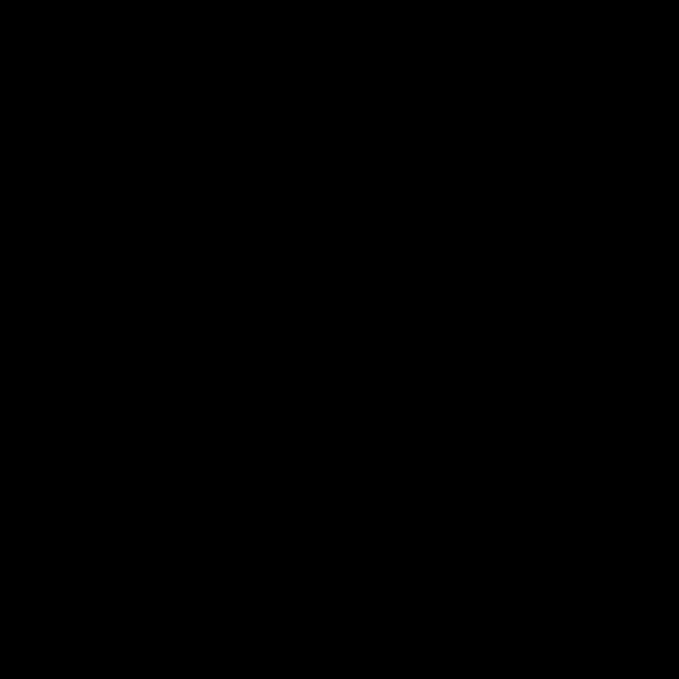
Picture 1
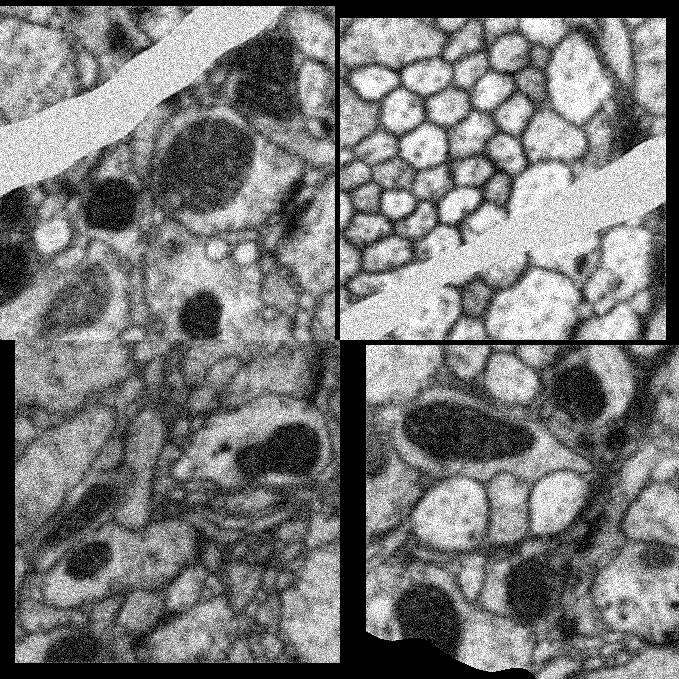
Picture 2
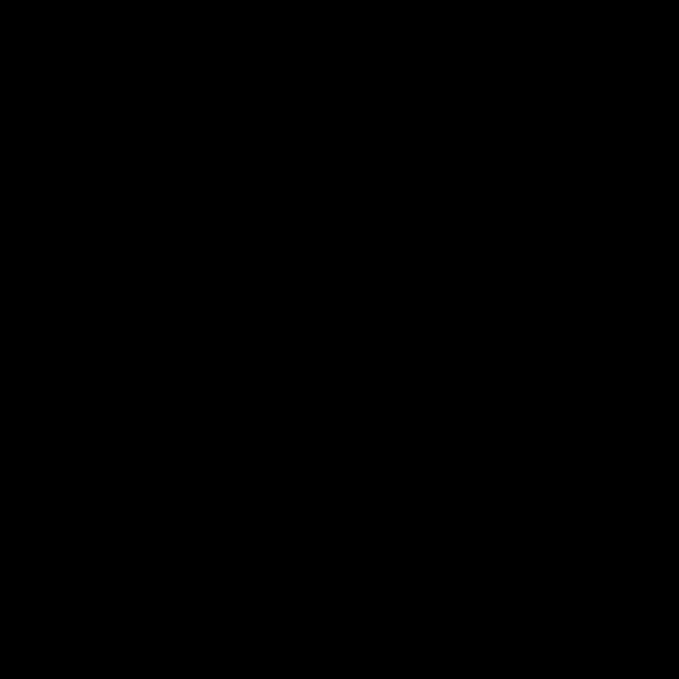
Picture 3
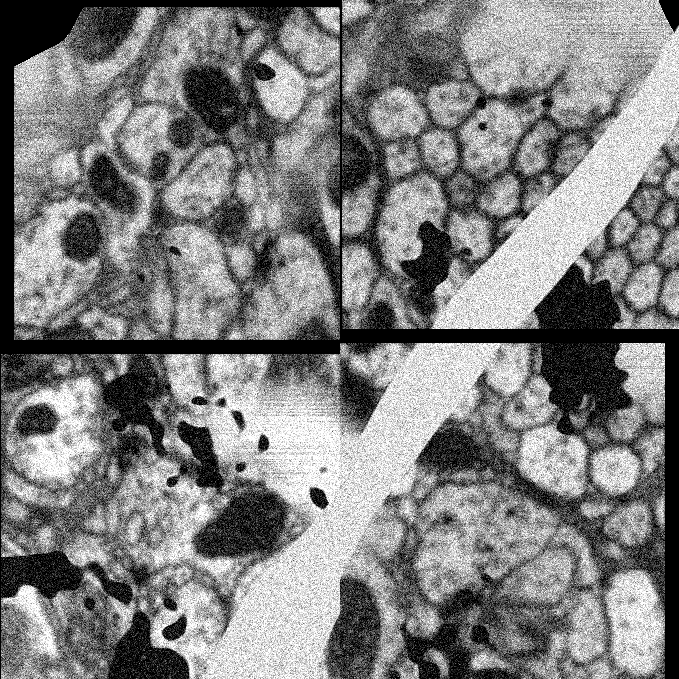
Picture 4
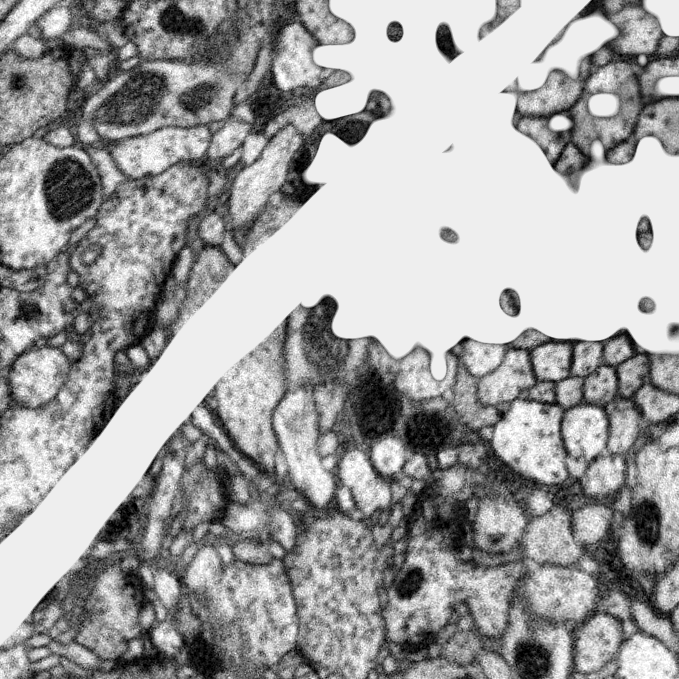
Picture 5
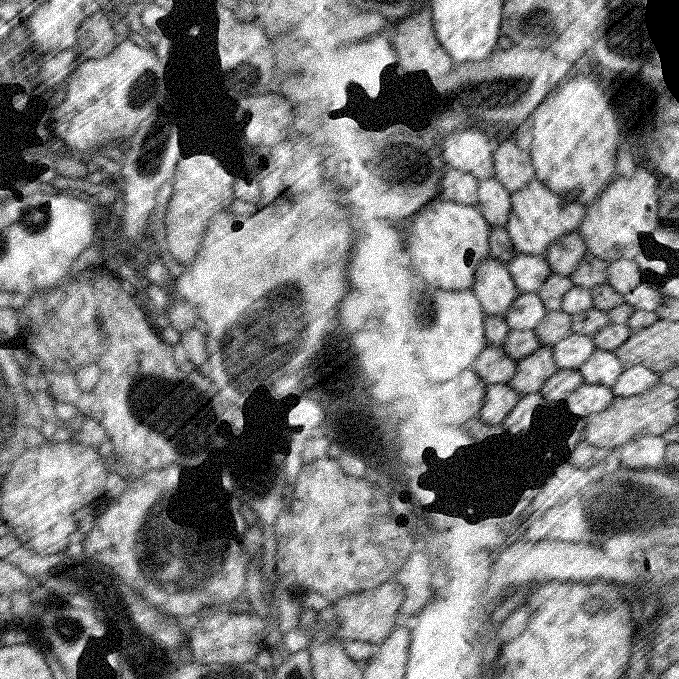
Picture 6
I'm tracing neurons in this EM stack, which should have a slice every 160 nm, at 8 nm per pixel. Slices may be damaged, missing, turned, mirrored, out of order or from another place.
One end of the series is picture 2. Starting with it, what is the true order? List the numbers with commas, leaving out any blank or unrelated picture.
2, 6, 4, 5

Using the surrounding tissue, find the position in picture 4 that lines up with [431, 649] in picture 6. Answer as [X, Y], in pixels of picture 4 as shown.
[617, 602]

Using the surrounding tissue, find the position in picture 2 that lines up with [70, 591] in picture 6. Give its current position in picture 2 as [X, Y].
[322, 130]

